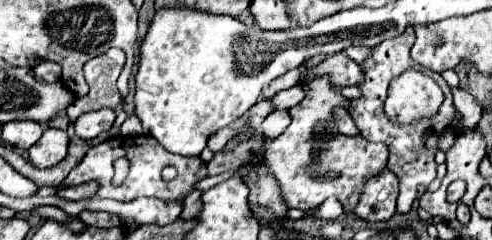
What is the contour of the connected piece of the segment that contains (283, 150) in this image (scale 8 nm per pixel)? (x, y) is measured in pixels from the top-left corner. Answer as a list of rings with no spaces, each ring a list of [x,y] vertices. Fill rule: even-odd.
[[[328,77],[314,79],[306,83],[304,89],[306,97],[290,109],[292,123],[266,149],[266,165],[274,171],[290,207],[312,209],[318,207],[326,197],[336,195],[342,201],[346,213],[350,213],[352,203],[356,203],[356,195],[360,195],[360,183],[376,175],[380,167],[386,167],[388,147],[384,147],[382,143],[368,143],[362,135],[344,137],[336,131],[330,111],[336,105],[348,107],[350,101],[334,91],[334,87],[328,83]],[[310,167],[336,169],[340,171],[340,177],[334,181],[314,181],[314,177],[308,173]]]

